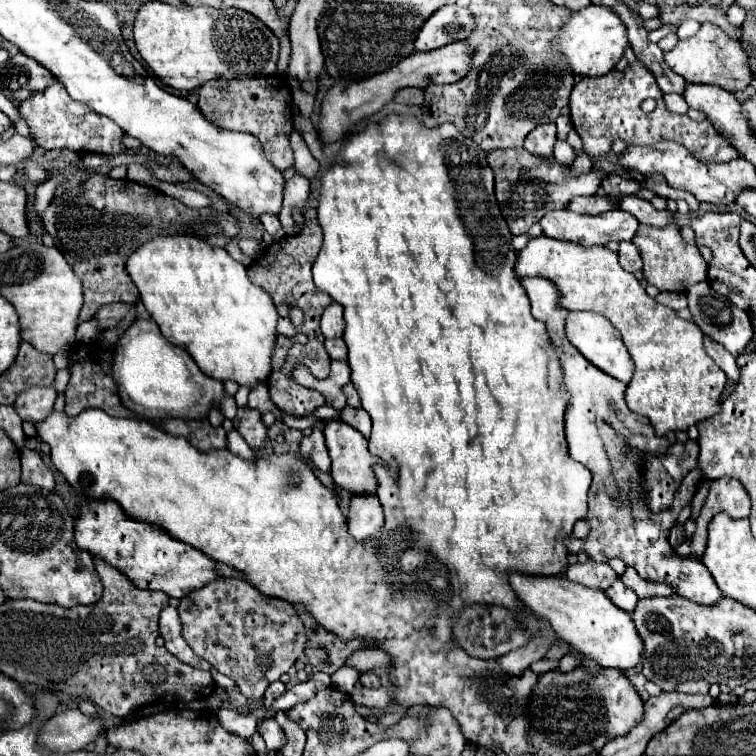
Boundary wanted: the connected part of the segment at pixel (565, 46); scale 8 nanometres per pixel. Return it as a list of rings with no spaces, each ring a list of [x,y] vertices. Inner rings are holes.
[[[594,4],[578,12],[572,12],[570,18],[566,20],[566,26],[552,40],[554,50],[558,50],[558,54],[566,58],[566,64],[570,66],[576,78],[608,74],[622,58],[626,44],[628,44],[626,26],[620,22],[620,18],[610,8],[594,6]]]

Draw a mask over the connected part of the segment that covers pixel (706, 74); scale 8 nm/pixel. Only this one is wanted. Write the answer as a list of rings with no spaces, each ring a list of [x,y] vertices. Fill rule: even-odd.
[[[706,22],[692,38],[678,40],[676,48],[664,54],[666,64],[680,76],[684,76],[690,84],[714,84],[728,92],[744,90],[752,82],[752,74],[748,68],[748,56],[742,50],[740,42],[730,34],[724,34],[716,24]]]

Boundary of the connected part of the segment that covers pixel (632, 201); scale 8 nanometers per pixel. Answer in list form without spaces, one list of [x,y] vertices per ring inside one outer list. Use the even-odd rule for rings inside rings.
[[[624,196],[618,204],[624,212],[630,212],[634,218],[638,218],[638,212],[660,212],[656,210],[648,200],[642,200],[638,196]]]

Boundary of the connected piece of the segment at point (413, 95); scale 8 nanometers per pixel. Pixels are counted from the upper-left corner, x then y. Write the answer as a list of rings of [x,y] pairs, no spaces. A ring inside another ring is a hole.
[[[402,88],[394,96],[394,102],[408,104],[408,106],[422,106],[424,104],[424,90],[420,90],[420,88]]]

